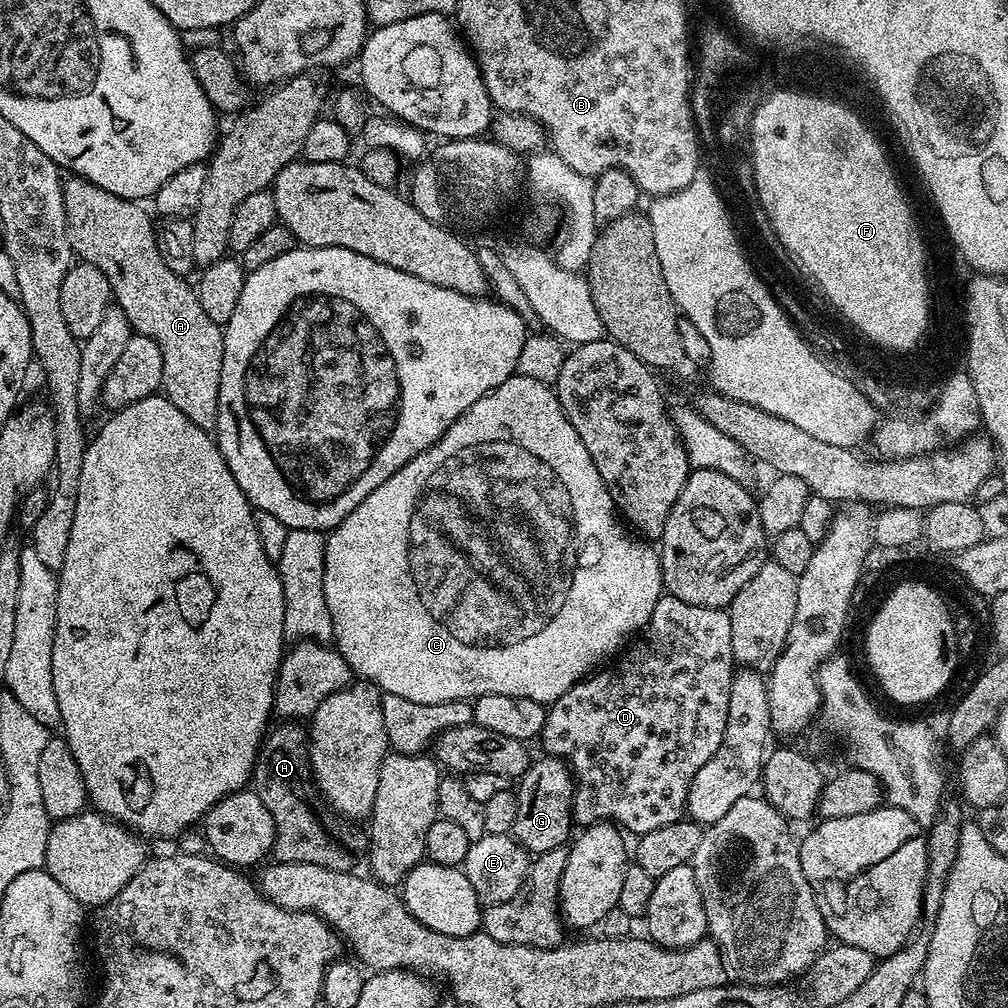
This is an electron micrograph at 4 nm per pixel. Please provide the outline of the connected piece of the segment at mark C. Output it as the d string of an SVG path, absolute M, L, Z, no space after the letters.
M513 374L506 382L502 382L502 386L498 386L482 398L478 398L478 402L474 402L474 406L470 406L470 410L466 410L466 414L462 414L448 427L446 434L442 434L442 438L437 444L430 446L410 462L406 462L406 466L402 466L402 470L390 474L390 478L386 478L386 482L382 482L382 486L378 486L378 490L366 494L366 498L362 498L362 502L358 502L358 506L354 506L354 510L350 510L350 514L346 514L344 521L337 528L331 529L326 537L324 588L326 606L329 607L330 618L333 622L336 651L351 666L357 677L375 684L381 693L398 694L398 698L410 698L410 702L426 702L427 704L454 702L455 700L472 702L475 701L476 697L486 694L506 694L514 698L533 700L539 704L550 706L555 700L562 698L562 694L566 694L566 690L570 690L580 683L593 670L599 669L609 658L615 657L637 633L643 630L654 614L654 606L665 591L659 551L651 543L633 535L622 523L616 503L610 498L610 490L606 490L606 482L602 482L602 474L598 474L598 466L594 466L594 458L590 458L590 450L586 450L586 446L582 446L582 438L578 438L578 430L574 430L574 426L570 426L555 391L549 385L534 382L534 378L526 378L519 374Z

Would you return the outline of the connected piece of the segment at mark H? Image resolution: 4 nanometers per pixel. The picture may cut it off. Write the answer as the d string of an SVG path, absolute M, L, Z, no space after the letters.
M280 722L275 728L276 725L265 735L256 753L250 781L266 810L270 810L270 818L274 818L276 837L272 852L275 859L282 864L313 864L326 866L326 870L353 871L352 852L344 845L351 842L351 834L342 833L340 841L324 821L325 809L312 771L309 729L300 722Z

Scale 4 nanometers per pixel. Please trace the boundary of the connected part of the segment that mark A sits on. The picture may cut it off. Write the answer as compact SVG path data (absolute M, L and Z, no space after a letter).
M75 174L62 183L62 206L68 224L69 245L83 263L93 264L110 282L115 307L126 314L133 333L145 335L158 344L162 352L162 392L194 426L211 433L218 418L218 390L222 382L222 358L224 357L224 328L210 320L202 310L197 289L185 277L174 274L162 258L156 241L157 225L152 224L148 212L135 200L118 198L110 190L102 190L94 182Z

